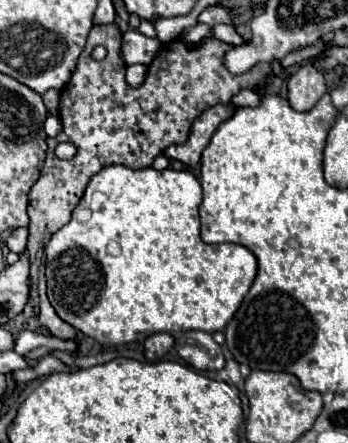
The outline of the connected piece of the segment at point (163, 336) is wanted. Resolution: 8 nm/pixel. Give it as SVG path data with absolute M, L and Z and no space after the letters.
M157 332L157 334L151 334L147 340L145 340L145 358L147 360L161 360L171 348L173 348L173 336L167 334L167 332Z

